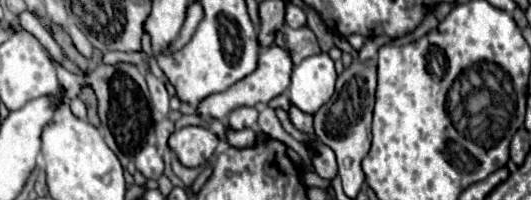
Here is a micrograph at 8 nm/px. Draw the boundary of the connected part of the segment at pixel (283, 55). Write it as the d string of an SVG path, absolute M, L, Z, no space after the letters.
M271 46L267 48L265 52L261 50L259 52L259 60L257 60L257 70L251 72L249 76L245 76L243 80L239 80L237 84L233 84L229 90L225 92L219 92L219 94L213 94L213 96L207 96L205 100L199 102L197 106L197 114L205 120L225 120L227 114L239 106L255 106L255 104L267 104L271 102L275 96L283 94L289 86L289 76L291 76L291 70L293 70L293 64L291 64L291 58L289 58L289 52L285 48L279 48L279 46Z

